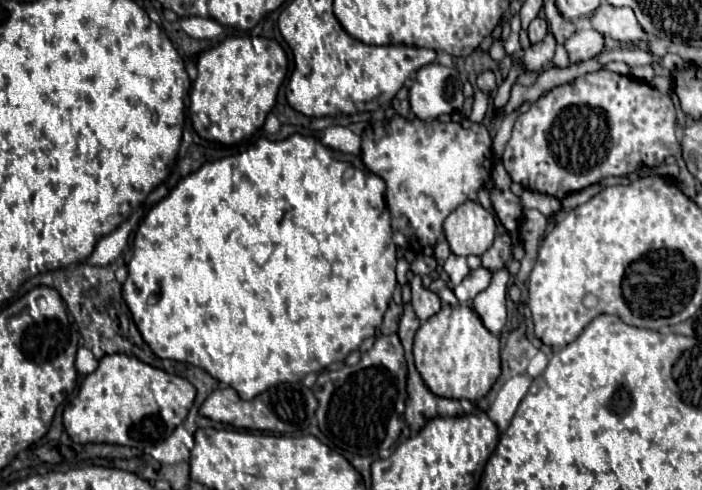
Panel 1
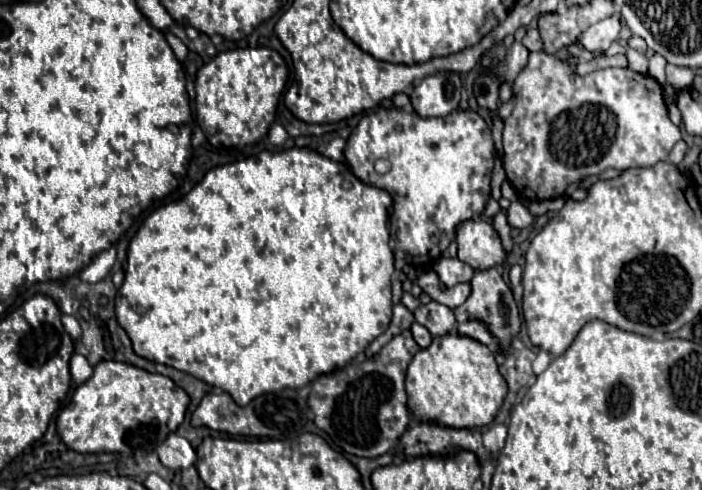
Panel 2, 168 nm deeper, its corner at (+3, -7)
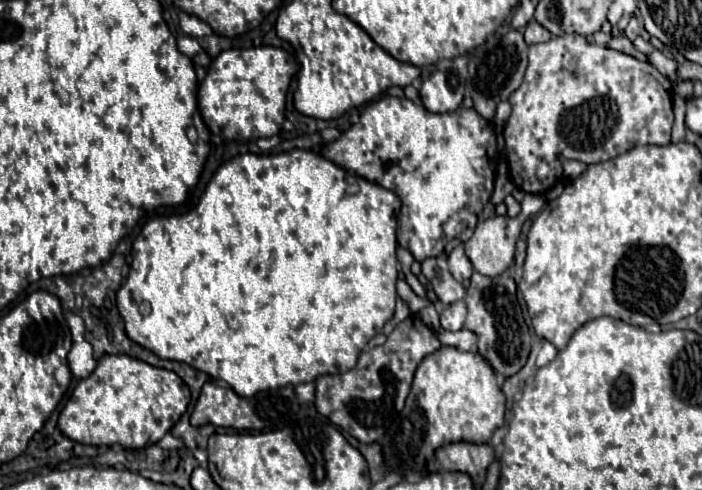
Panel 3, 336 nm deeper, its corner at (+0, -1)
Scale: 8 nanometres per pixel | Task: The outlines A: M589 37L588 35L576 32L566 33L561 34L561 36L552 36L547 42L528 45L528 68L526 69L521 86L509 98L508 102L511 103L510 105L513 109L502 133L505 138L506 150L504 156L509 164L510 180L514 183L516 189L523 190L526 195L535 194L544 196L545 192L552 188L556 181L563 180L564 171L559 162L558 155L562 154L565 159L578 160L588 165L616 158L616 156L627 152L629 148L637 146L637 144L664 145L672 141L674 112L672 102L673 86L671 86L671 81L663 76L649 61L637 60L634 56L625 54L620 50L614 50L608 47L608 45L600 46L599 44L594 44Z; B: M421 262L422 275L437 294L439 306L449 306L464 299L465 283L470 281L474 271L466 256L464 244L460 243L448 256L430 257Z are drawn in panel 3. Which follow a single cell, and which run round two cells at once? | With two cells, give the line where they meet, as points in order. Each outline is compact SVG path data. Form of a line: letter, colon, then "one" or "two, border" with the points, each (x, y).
A: one
B: two, border (446, 256), (445, 260), (449, 272), (459, 282), (464, 284)

